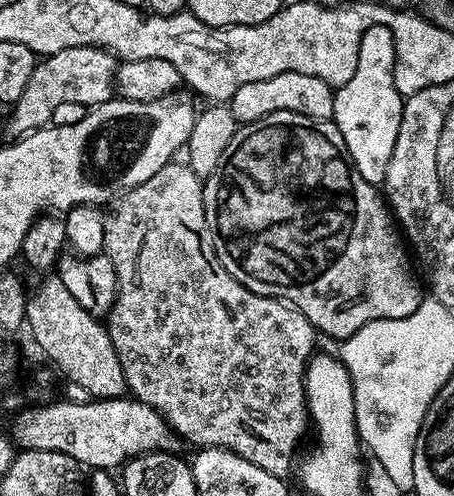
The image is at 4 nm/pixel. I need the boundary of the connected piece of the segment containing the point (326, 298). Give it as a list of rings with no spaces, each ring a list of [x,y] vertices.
[[[279,111],[267,115],[258,121],[250,121],[242,124],[237,133],[227,143],[227,151],[223,151],[219,167],[210,177],[204,178],[205,190],[203,191],[203,203],[205,204],[205,214],[209,220],[209,228],[213,231],[213,242],[215,251],[219,255],[219,263],[243,283],[255,295],[264,297],[280,297],[283,301],[288,301],[295,306],[313,324],[318,334],[336,339],[344,339],[355,335],[359,327],[367,323],[375,323],[379,319],[403,319],[411,315],[423,300],[423,285],[415,272],[414,262],[411,260],[410,250],[403,240],[402,230],[399,228],[388,204],[383,196],[382,190],[376,185],[367,183],[363,175],[353,165],[351,155],[347,151],[347,143],[343,143],[343,135],[339,135],[339,127],[333,124],[332,120],[320,121],[307,115],[299,115],[291,111]]]

